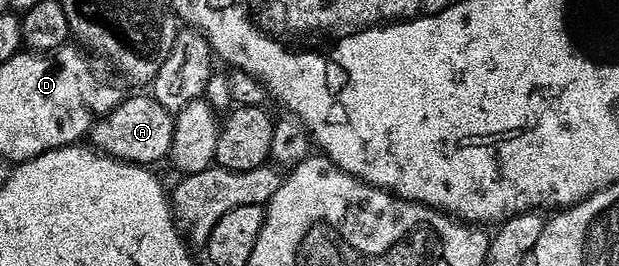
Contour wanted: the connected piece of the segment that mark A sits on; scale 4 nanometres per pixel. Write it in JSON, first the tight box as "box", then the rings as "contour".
{"box":[89,95,174,166],"contour":[[[154,95],[131,96],[128,100],[127,97],[120,99],[118,106],[112,112],[105,114],[95,122],[89,133],[89,140],[105,156],[112,156],[118,160],[128,160],[131,164],[155,166],[158,160],[166,161],[171,155],[174,125],[174,115],[165,106],[161,106],[161,102],[157,102]]]}

